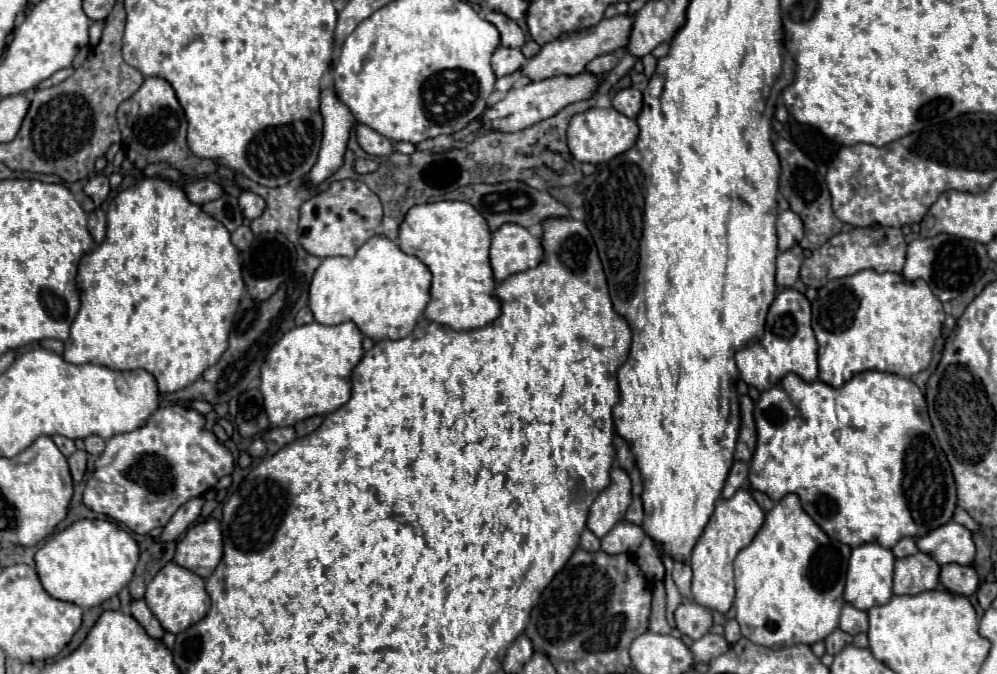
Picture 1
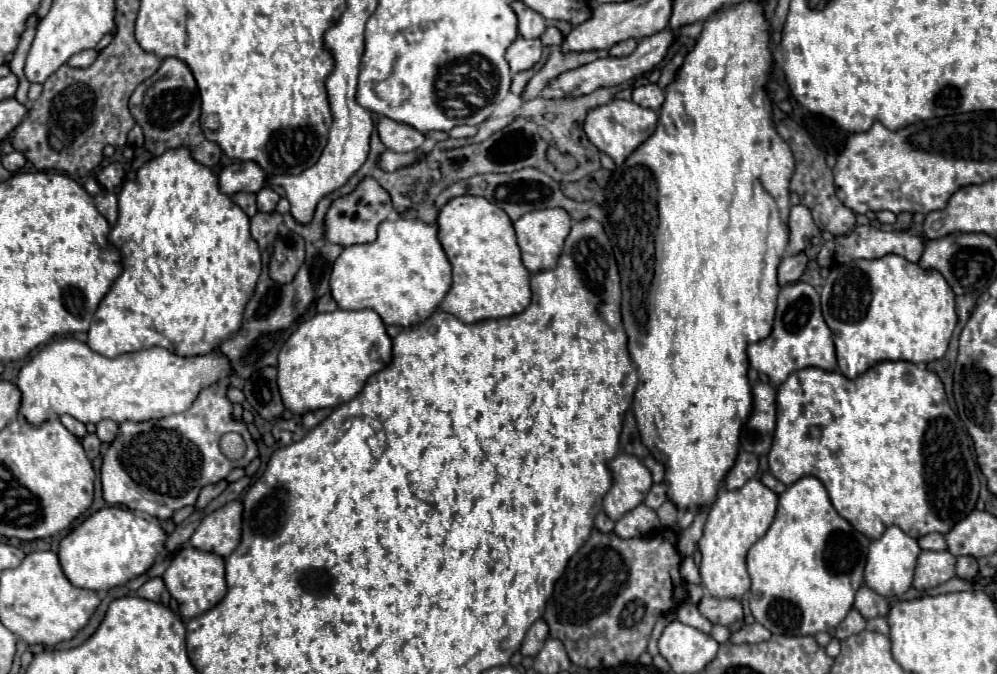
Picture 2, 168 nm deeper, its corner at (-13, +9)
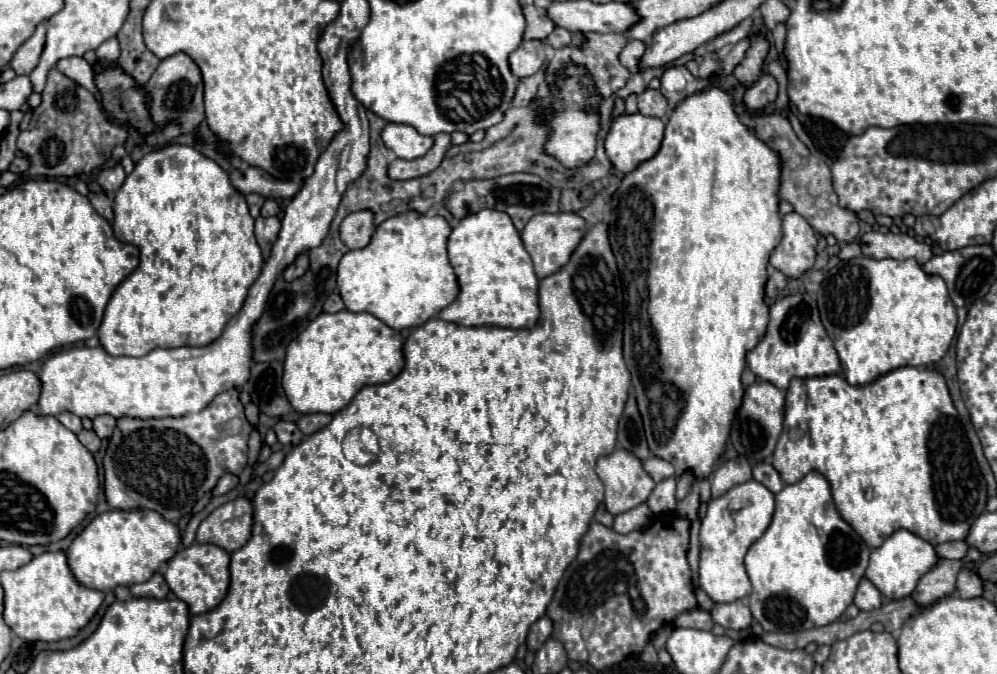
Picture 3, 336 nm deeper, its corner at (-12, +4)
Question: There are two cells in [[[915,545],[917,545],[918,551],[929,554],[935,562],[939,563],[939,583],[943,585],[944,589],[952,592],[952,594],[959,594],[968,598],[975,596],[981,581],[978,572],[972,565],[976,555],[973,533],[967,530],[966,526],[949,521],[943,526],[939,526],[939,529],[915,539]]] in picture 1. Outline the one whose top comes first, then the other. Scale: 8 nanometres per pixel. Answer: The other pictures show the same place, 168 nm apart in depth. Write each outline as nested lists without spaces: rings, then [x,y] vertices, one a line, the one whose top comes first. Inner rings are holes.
[[[949,521],[939,529],[915,539],[918,551],[929,554],[939,565],[970,566],[975,559],[973,533],[957,522]]]
[[[951,563],[940,565],[939,583],[952,594],[973,598],[981,581],[973,565]]]

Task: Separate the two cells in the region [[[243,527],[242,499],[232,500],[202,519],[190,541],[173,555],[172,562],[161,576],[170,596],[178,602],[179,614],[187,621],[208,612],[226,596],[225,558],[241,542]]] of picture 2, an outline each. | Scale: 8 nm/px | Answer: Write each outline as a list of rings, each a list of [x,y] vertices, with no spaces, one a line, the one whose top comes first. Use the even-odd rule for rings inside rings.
[[[242,499],[232,500],[204,517],[188,544],[228,558],[241,542],[242,527]]]
[[[187,544],[173,555],[171,561],[161,577],[170,596],[178,602],[179,614],[183,620],[187,621],[208,612],[226,596],[225,558]]]

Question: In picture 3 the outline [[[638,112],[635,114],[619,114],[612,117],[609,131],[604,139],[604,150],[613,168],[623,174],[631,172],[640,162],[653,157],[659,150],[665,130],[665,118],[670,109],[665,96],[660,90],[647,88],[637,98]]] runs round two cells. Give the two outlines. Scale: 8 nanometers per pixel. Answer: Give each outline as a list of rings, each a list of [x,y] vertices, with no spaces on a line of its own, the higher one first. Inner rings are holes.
[[[650,88],[639,94],[637,106],[640,114],[657,117],[662,120],[665,120],[670,112],[668,102],[665,96],[661,94],[661,91],[651,90]]]
[[[640,112],[635,114],[619,114],[612,117],[609,131],[604,139],[604,150],[613,168],[623,174],[631,172],[640,162],[653,157],[659,150],[665,130],[665,120],[657,117],[645,116]]]

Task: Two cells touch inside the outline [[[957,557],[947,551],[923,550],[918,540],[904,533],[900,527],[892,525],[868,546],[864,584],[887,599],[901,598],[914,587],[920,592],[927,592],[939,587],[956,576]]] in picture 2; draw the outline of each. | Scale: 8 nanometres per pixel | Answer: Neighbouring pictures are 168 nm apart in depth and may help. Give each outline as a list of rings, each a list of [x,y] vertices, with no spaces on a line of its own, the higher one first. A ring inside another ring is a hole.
[[[892,525],[876,540],[871,540],[868,546],[864,584],[887,599],[901,598],[913,586],[915,567],[920,552],[923,549],[918,540],[904,533],[900,527]]]
[[[923,550],[920,552],[915,567],[913,587],[920,592],[927,592],[939,587],[956,576],[957,557],[947,551]]]

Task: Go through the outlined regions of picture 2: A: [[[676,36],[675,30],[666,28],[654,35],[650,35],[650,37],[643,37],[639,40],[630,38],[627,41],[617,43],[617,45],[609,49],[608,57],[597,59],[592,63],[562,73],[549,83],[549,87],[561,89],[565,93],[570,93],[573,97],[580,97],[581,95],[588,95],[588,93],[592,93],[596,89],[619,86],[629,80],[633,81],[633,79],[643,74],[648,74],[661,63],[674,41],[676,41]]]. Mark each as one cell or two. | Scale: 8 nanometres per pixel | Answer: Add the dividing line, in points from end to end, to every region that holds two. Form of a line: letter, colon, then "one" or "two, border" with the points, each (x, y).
A: two, border (638, 40), (635, 48), (626, 56), (609, 56)

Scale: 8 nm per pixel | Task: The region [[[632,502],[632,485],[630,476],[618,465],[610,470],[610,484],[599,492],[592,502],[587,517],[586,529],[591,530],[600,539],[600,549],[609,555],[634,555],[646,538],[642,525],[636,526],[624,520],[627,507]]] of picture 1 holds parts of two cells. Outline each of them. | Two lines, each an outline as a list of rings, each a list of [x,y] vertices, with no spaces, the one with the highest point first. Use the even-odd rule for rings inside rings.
[[[615,464],[610,470],[610,484],[599,492],[590,506],[586,529],[591,530],[597,538],[604,538],[617,522],[624,519],[631,502],[630,476]]]
[[[624,519],[615,524],[609,533],[600,539],[600,549],[609,555],[634,555],[646,538],[642,525],[636,526]]]

